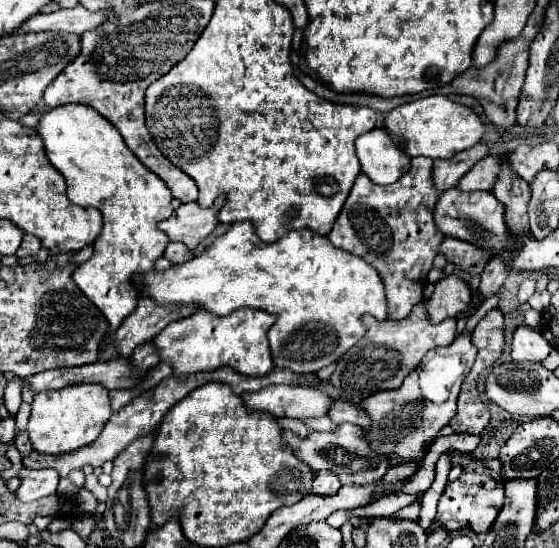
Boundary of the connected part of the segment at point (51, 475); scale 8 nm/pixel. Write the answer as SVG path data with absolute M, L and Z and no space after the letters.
M22 469L18 473L18 477L22 479L16 497L22 503L30 503L30 501L38 501L42 497L54 495L60 475L56 473L56 469Z

